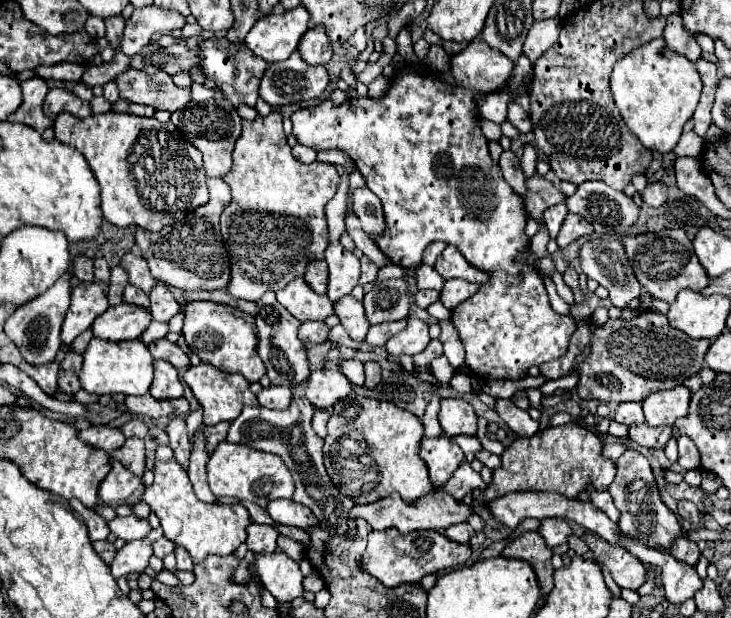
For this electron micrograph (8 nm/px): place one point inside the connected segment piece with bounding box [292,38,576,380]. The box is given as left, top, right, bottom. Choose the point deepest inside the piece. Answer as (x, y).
(419, 147)

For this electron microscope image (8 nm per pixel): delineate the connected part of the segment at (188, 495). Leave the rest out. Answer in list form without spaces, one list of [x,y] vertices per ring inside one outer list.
[[[160,446],[156,450],[156,466],[154,466],[154,484],[144,490],[142,500],[156,512],[160,518],[160,526],[164,530],[164,538],[172,540],[178,546],[184,546],[194,562],[202,562],[208,554],[228,556],[242,542],[246,542],[246,526],[250,524],[248,510],[240,504],[208,504],[196,498],[194,488],[188,480],[186,468],[182,468],[170,446]]]

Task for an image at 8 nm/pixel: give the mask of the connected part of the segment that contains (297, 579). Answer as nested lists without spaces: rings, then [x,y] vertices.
[[[276,550],[272,554],[258,554],[252,564],[262,586],[268,588],[278,602],[288,602],[302,596],[304,576],[298,568],[298,562],[284,552]]]

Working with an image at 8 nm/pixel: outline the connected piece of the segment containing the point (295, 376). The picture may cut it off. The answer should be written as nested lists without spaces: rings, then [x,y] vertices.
[[[266,292],[258,302],[258,314],[256,314],[256,334],[258,334],[258,354],[266,366],[266,374],[270,378],[270,384],[274,386],[288,386],[294,388],[302,384],[310,376],[310,364],[308,364],[308,354],[304,342],[298,340],[298,328],[300,322],[282,310],[278,306],[278,300],[274,292]]]

